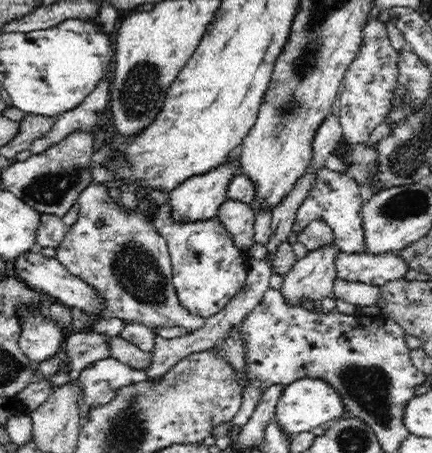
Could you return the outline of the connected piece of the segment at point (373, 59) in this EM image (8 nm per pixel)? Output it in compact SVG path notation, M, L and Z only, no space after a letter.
M369 18L362 29L362 43L359 46L356 58L351 62L349 69L343 74L341 93L338 95L336 113L342 128L342 134L348 144L365 143L374 129L384 123L385 118L390 118L393 108L395 89L397 89L398 76L398 53L391 40L387 36L386 23L377 19Z

